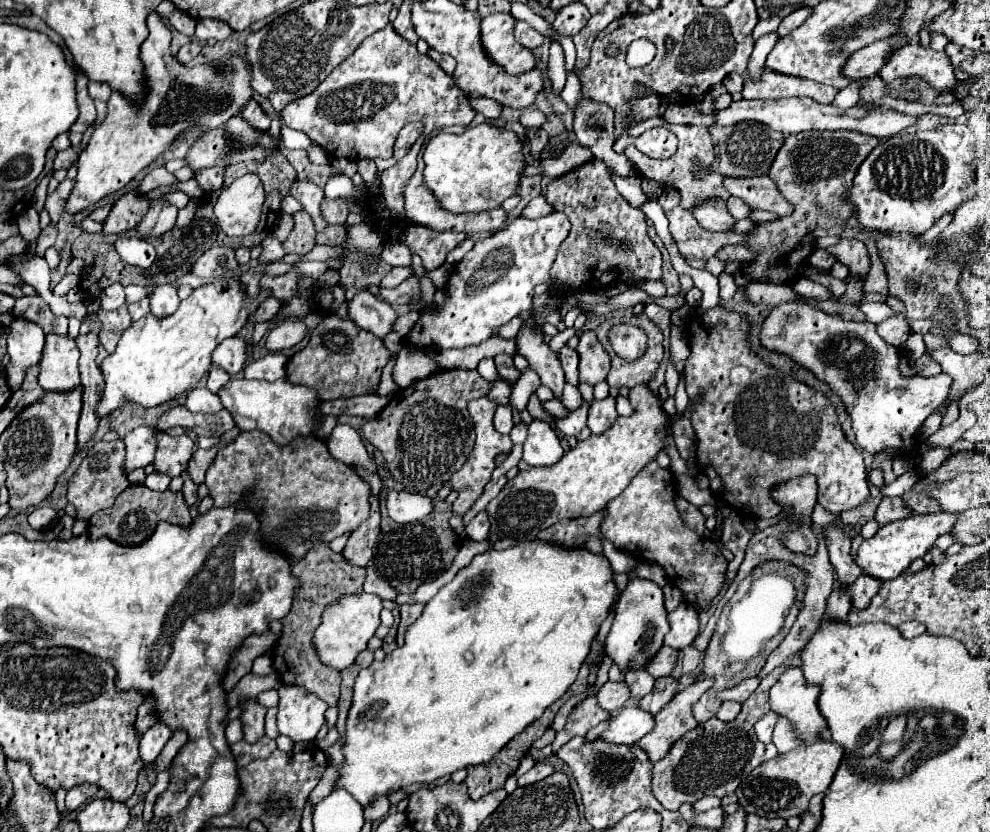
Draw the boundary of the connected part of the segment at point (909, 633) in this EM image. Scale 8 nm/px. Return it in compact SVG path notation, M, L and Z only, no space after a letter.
M904 622L898 626L898 632L904 636L904 638L914 638L918 634L924 634L926 632L926 626L922 622Z

